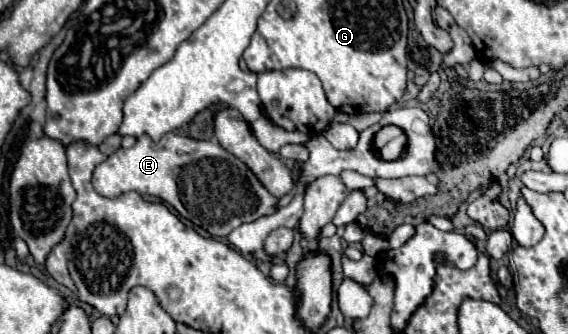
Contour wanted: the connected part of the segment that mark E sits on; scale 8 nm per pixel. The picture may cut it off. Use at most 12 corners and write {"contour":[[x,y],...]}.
{"contour":[[174,132],[96,166],[214,238],[278,210],[240,158]]}

